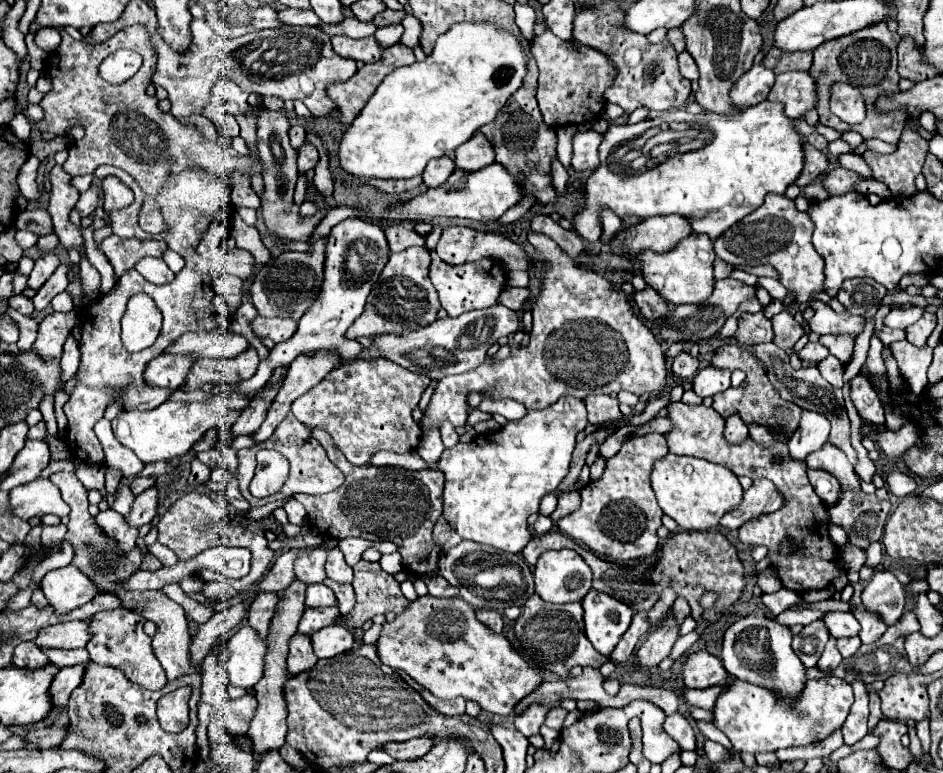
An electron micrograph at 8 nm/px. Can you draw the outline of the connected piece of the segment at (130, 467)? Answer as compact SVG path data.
M106 418L98 420L94 426L94 432L104 448L106 454L106 468L118 468L122 472L122 476L136 476L138 472L142 472L144 462L128 448L124 448L112 434L110 430L110 422Z

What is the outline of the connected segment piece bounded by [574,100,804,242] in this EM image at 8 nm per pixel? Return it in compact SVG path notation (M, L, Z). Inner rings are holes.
M764 100L736 116L724 114L688 114L686 110L676 110L670 116L660 116L654 120L644 120L640 124L610 124L600 144L600 168L592 172L584 188L584 208L576 216L576 232L588 240L596 242L602 234L598 216L602 206L611 209L617 216L638 216L650 218L660 214L682 214L690 218L694 232L708 234L712 240L728 230L732 224L752 214L762 206L768 192L784 194L790 184L794 184L804 168L804 148L802 134L796 132L794 120L784 114L784 104ZM670 120L702 122L712 128L714 138L710 144L696 152L668 156L654 168L630 174L616 162L616 150L626 142L642 136L644 130L660 126Z

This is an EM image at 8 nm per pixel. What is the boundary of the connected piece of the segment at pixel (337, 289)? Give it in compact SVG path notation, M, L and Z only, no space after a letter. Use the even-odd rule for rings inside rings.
M348 218L336 224L330 234L328 234L328 244L326 244L326 262L324 262L324 282L320 288L320 296L308 308L308 312L298 320L298 332L286 340L276 344L268 358L260 360L260 366L256 374L250 380L244 380L234 386L238 392L256 392L256 388L262 388L272 372L284 364L290 364L298 354L302 352L316 352L316 350L336 350L340 356L352 356L352 352L360 352L360 343L350 340L346 336L346 330L352 326L352 322L364 312L366 298L372 290L372 284L378 280L380 272L384 270L386 262L390 256L390 248L384 236L384 230L376 224L362 222L360 218ZM348 252L358 252L360 254L360 270L352 270L354 266L346 264L346 254Z

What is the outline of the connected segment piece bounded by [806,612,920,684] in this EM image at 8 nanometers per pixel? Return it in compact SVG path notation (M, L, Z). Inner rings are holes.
M904 612L902 618L888 626L888 630L874 642L874 644L862 644L862 648L858 650L856 656L852 658L846 658L840 662L838 668L834 668L832 672L822 672L818 666L814 668L806 668L806 676L808 680L820 680L820 678L828 678L828 676L836 676L836 678L844 678L848 684L852 684L854 680L862 680L862 682L874 682L874 680L886 680L888 676L894 676L898 670L904 672L904 674L910 674L914 668L908 664L908 658L904 656L904 638L912 632L916 632L920 626L918 626L918 620L912 612Z

